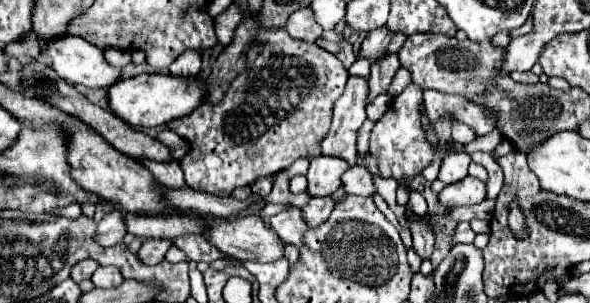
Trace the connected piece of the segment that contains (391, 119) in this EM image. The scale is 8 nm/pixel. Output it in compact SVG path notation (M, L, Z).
M410 83L398 97L394 97L390 109L384 113L380 121L376 121L372 135L370 135L370 155L378 161L380 177L392 177L398 185L410 191L410 179L416 177L426 165L434 161L434 155L448 155L452 151L452 125L454 119L440 119L440 123L430 123L438 137L438 145L432 145L426 139L426 131L422 127L422 89Z

